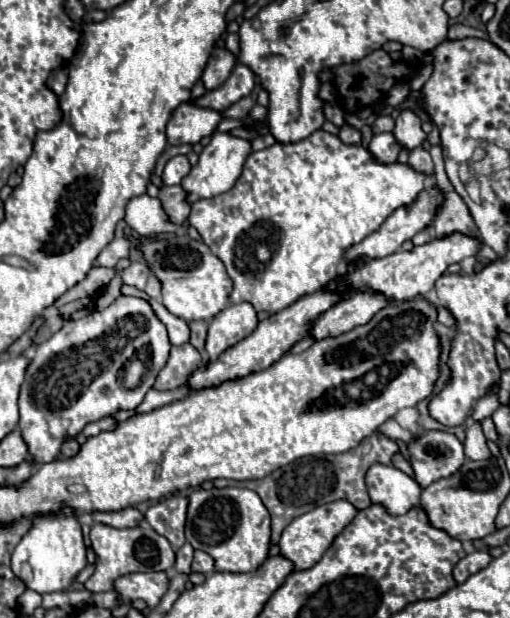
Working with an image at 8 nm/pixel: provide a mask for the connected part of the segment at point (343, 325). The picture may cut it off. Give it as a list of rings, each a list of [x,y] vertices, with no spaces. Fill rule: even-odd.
[[[352,292],[352,298],[340,300],[336,306],[332,306],[328,312],[324,312],[314,324],[310,334],[318,340],[328,336],[340,336],[356,326],[368,324],[374,314],[382,308],[386,308],[390,300],[382,292]]]

